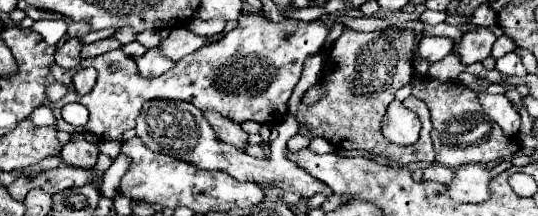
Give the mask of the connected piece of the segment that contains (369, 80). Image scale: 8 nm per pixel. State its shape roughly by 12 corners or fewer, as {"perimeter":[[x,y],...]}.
{"perimeter":[[344,27],[326,97],[298,123],[334,147],[434,163],[430,115],[410,147],[382,115],[414,77],[412,29]]}

